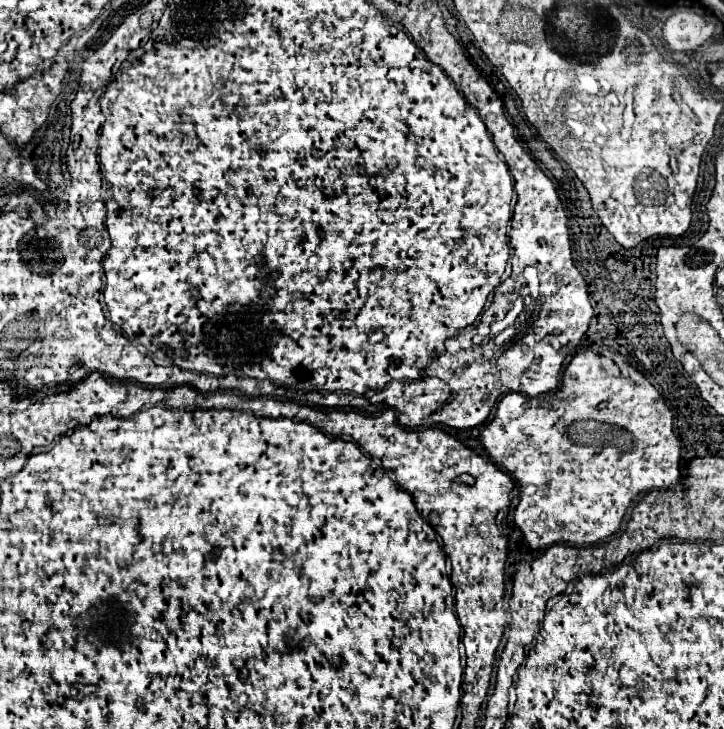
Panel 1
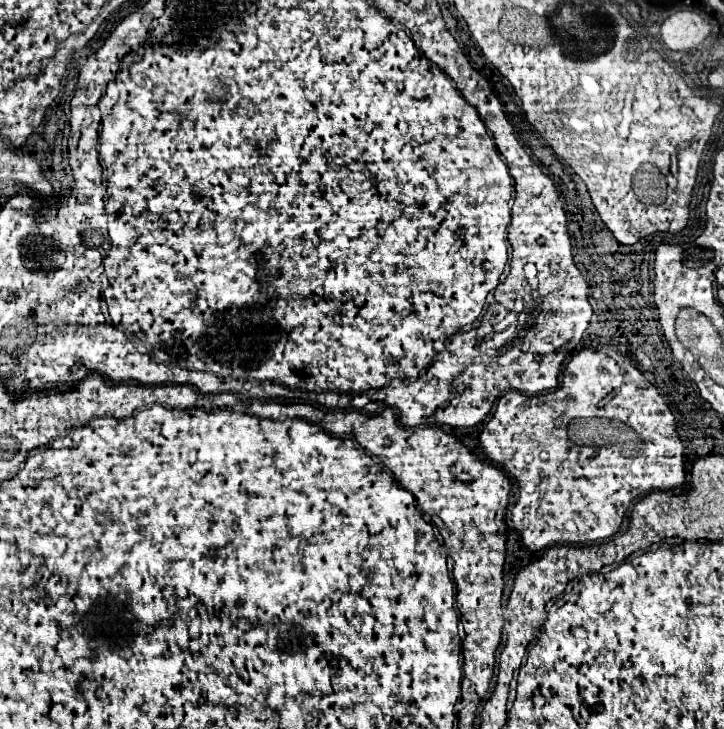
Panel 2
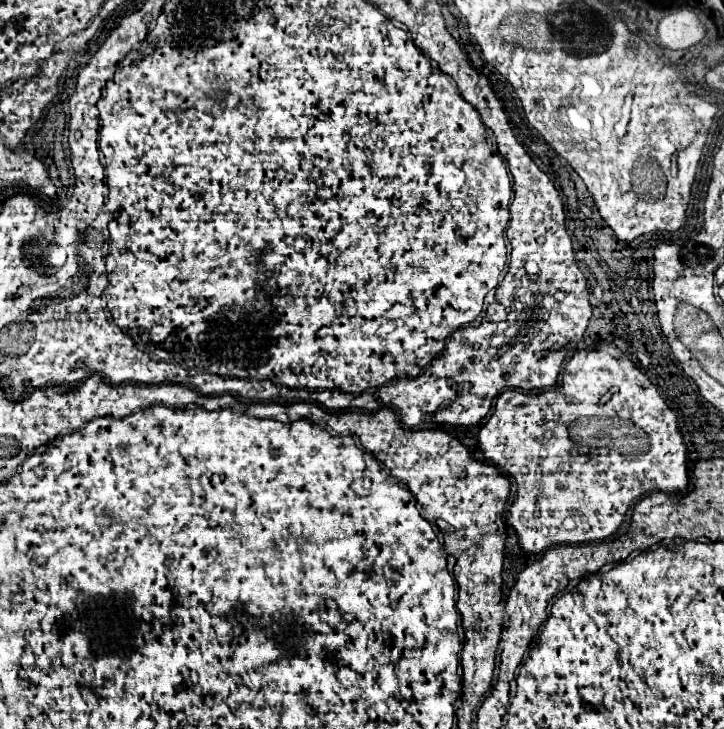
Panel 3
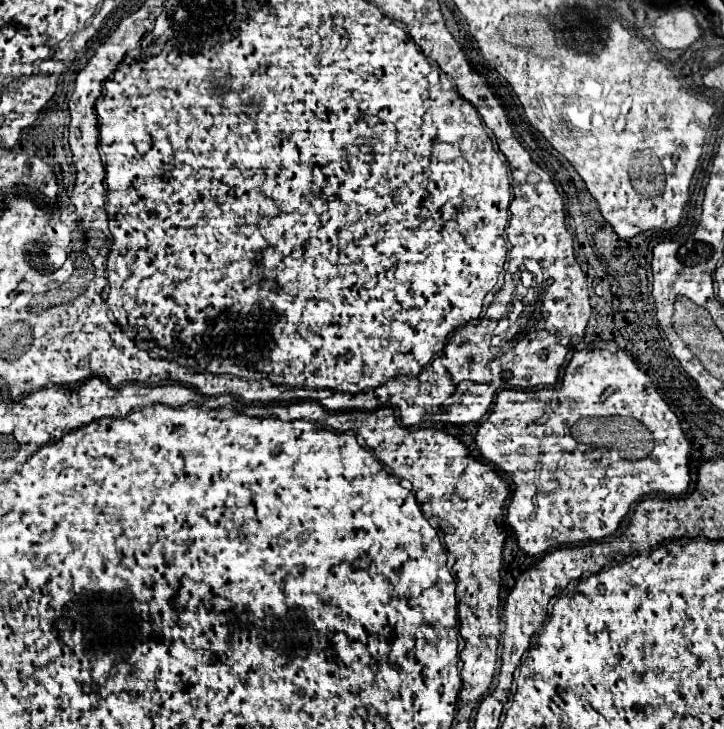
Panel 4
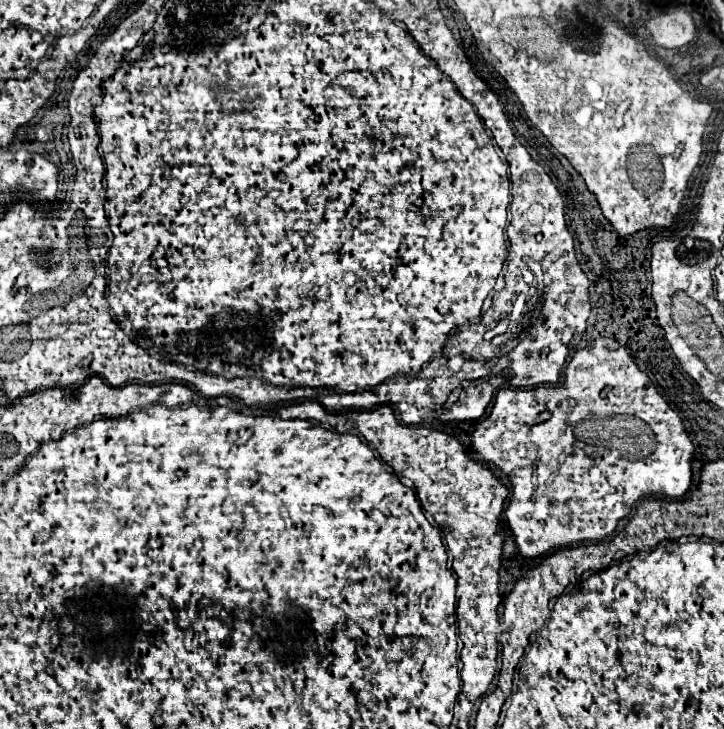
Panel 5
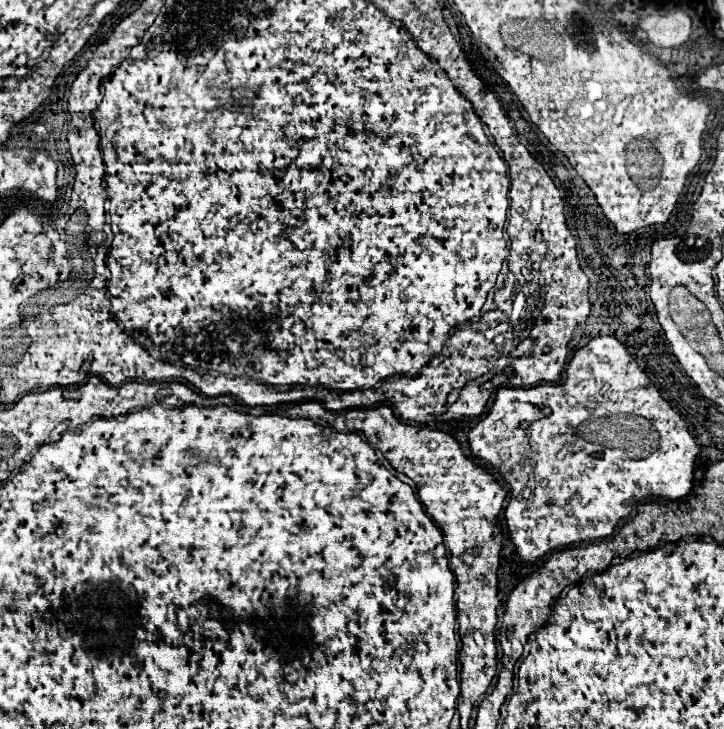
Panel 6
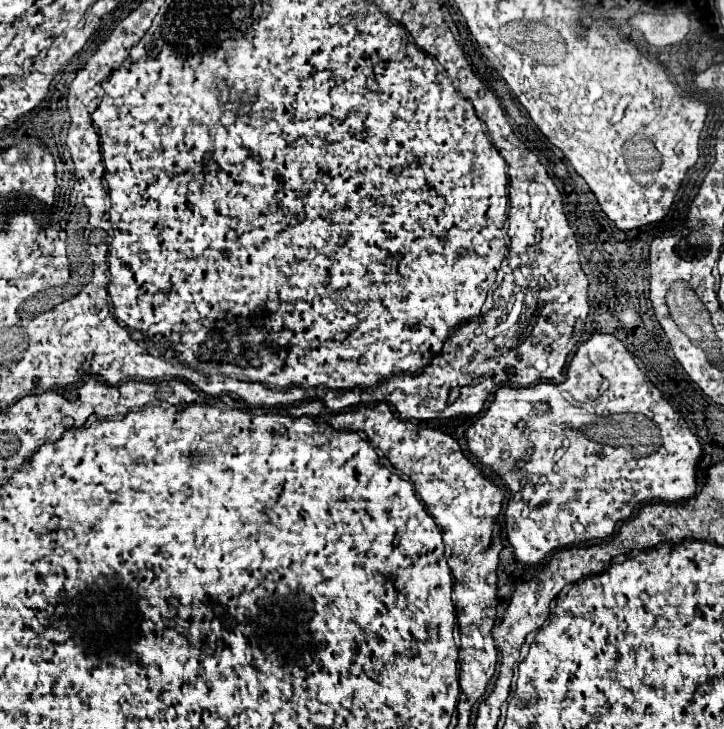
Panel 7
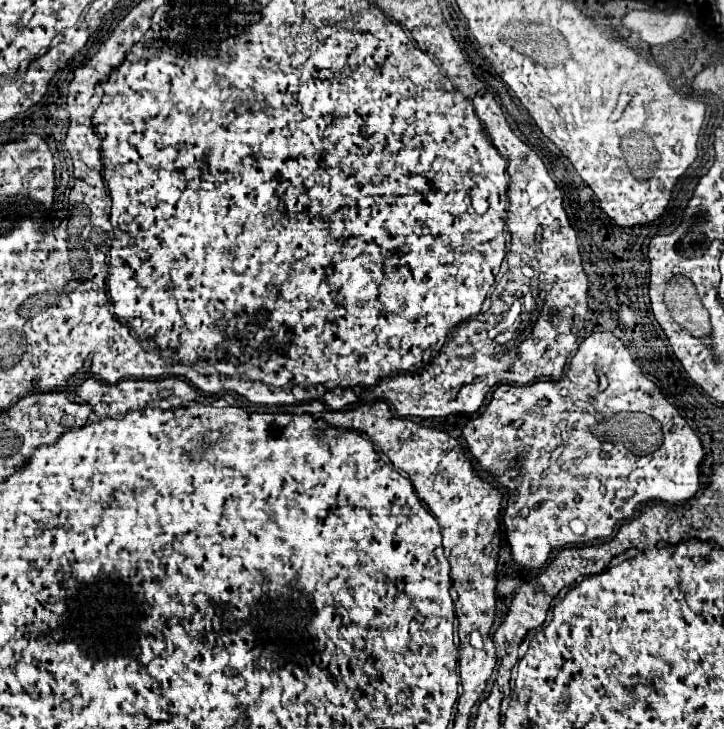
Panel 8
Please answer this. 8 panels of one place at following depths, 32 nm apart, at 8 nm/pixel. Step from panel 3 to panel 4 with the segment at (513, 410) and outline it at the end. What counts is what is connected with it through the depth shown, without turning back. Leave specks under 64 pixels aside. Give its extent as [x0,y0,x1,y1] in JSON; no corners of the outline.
[476,342,690,556]

